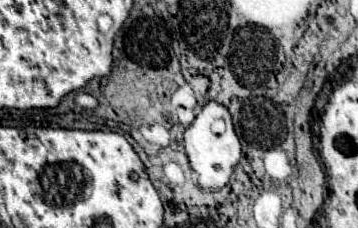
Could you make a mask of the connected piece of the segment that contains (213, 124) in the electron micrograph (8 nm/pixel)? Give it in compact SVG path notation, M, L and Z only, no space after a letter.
M208 102L202 108L202 112L198 112L194 122L186 128L184 150L186 150L186 156L190 160L192 170L196 172L198 188L204 192L222 190L230 182L230 178L240 162L240 142L238 142L238 136L234 132L234 126L232 126L230 112L222 104Z

